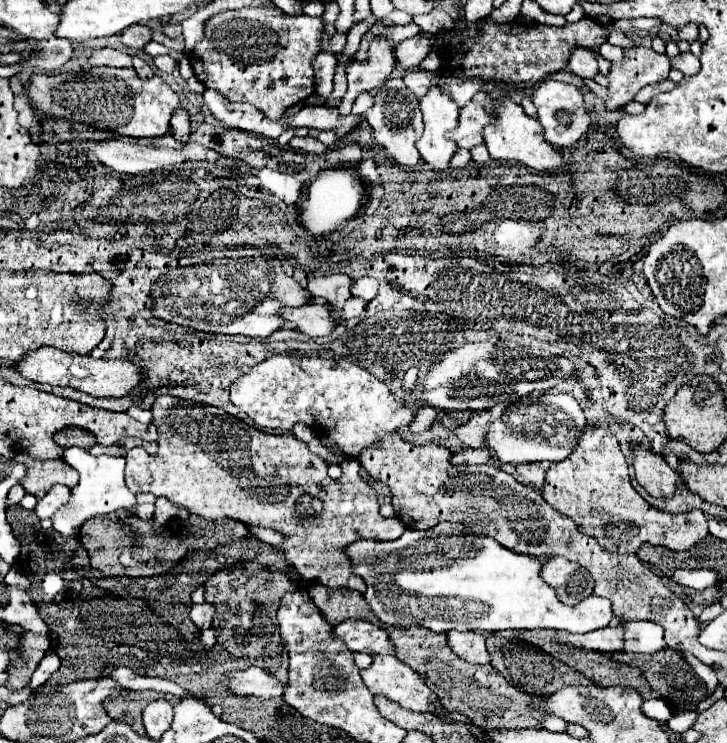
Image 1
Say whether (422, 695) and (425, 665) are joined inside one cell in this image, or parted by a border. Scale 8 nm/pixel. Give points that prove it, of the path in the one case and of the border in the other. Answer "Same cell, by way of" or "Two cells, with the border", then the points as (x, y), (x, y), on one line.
Two cells, with the border (399, 658), (404, 664), (408, 664), (414, 672), (420, 675), (420, 678), (424, 680), (426, 686), (440, 699), (442, 706), (446, 710)

